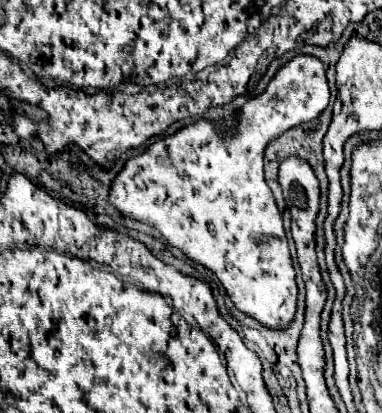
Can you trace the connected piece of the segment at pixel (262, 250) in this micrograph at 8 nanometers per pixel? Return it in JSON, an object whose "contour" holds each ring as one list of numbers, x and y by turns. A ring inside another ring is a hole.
{"contour":[[300,54,286,62,266,90,250,98,236,118,234,134,228,136,210,120,198,120,180,128,176,134,154,142,142,154,130,158,110,184,108,202,126,218,138,220,158,230,170,246,182,250,188,258,210,268,224,284,236,308,268,328,288,328,296,312,296,282,290,260,282,214,276,206,272,190,264,180,264,150,288,128,310,122,328,106,330,88,324,64,308,54]]}

